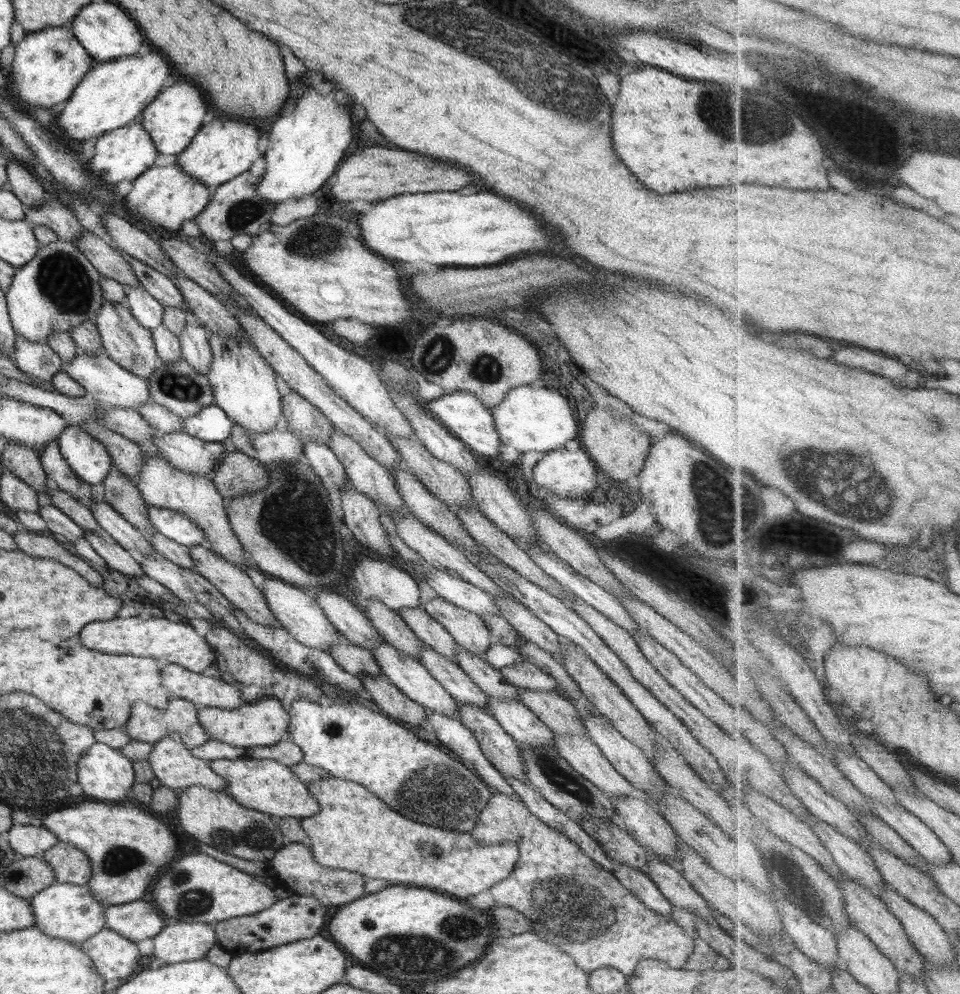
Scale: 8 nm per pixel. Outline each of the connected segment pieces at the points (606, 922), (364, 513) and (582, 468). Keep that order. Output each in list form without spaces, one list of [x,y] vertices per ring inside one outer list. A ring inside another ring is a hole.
[[[493,791],[488,805],[479,814],[478,824],[470,834],[482,845],[506,841],[516,844],[520,856],[514,870],[506,880],[489,889],[495,906],[510,907],[524,913],[526,918],[534,922],[534,930],[538,930],[538,934],[542,934],[546,942],[556,942],[562,952],[574,956],[580,969],[590,973],[590,970],[596,968],[614,966],[630,977],[635,972],[638,960],[644,958],[656,958],[674,969],[685,968],[686,961],[694,950],[694,939],[688,937],[671,917],[660,915],[646,907],[612,872],[586,856],[565,834],[552,829],[531,814],[520,798]]]
[[[349,480],[345,481],[339,491],[344,511],[343,523],[352,530],[356,540],[372,551],[399,559],[398,552],[391,545],[388,534],[378,519],[381,514],[378,505],[366,494],[354,489]]]
[[[565,448],[543,454],[532,471],[532,483],[550,488],[560,498],[569,499],[594,492],[600,473],[584,449],[570,451]]]

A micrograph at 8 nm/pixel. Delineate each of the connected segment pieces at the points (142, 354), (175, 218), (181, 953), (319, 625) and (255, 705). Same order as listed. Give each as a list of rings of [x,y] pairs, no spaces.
[[[104,300],[94,323],[100,334],[104,352],[124,369],[147,379],[158,366],[162,366],[162,359],[158,356],[153,342],[153,332],[140,325],[128,304]]]
[[[178,163],[150,167],[132,183],[134,190],[123,197],[124,204],[120,206],[136,219],[142,219],[144,224],[148,223],[150,226],[163,228],[172,233],[178,231],[185,221],[199,216],[210,203],[209,186],[202,184],[202,181],[194,180],[194,177],[184,169],[180,169]]]
[[[169,922],[154,937],[152,954],[173,965],[204,959],[216,945],[213,923]]]
[[[266,576],[262,586],[264,586],[262,594],[268,602],[268,608],[272,610],[272,614],[280,622],[280,627],[288,630],[298,642],[310,648],[322,649],[324,652],[329,652],[330,645],[338,643],[337,628],[330,622],[314,598],[305,594],[293,584],[282,581],[279,577]]]
[[[276,698],[246,702],[235,710],[203,707],[198,709],[198,721],[204,727],[209,739],[218,740],[232,746],[250,748],[252,746],[272,746],[288,738],[290,726],[290,706],[283,706]]]

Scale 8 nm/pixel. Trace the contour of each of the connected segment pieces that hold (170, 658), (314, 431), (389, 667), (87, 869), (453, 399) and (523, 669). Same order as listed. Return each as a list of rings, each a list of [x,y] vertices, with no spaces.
[[[116,617],[104,622],[90,622],[80,632],[82,645],[104,654],[130,655],[133,657],[150,657],[165,664],[182,665],[194,673],[203,673],[214,663],[214,651],[208,641],[196,633],[193,625],[173,621],[167,617],[150,618]]]
[[[291,389],[281,400],[290,433],[296,434],[303,443],[312,439],[324,441],[326,444],[330,442],[330,435],[336,432],[336,428],[317,406],[294,389]]]
[[[380,641],[370,651],[380,666],[381,674],[404,693],[408,699],[414,700],[414,702],[425,708],[426,711],[432,710],[436,713],[442,713],[442,715],[458,717],[456,711],[459,706],[456,700],[430,675],[430,672],[428,672],[420,660],[400,653],[400,651],[397,651],[396,648],[386,641]]]
[[[58,841],[42,854],[42,859],[54,869],[58,883],[82,886],[90,880],[92,874],[90,858],[78,847]]]
[[[468,392],[444,394],[440,398],[430,400],[424,407],[472,452],[482,456],[498,456],[498,452],[500,452],[498,448],[502,446],[502,441],[500,441],[496,425],[494,425],[494,416],[492,416],[491,409],[484,406],[478,397]]]
[[[526,660],[506,666],[500,669],[500,673],[516,686],[519,690],[538,690],[539,692],[558,691],[557,680],[550,674],[543,672],[538,665],[532,664]]]

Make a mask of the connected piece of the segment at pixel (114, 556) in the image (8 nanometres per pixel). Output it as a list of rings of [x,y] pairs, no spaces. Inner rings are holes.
[[[85,530],[85,532],[85,539],[104,558],[110,568],[134,578],[144,573],[138,561],[131,555],[131,552],[127,551],[123,546],[116,542],[110,543],[106,541],[106,538],[96,535],[94,531]]]

